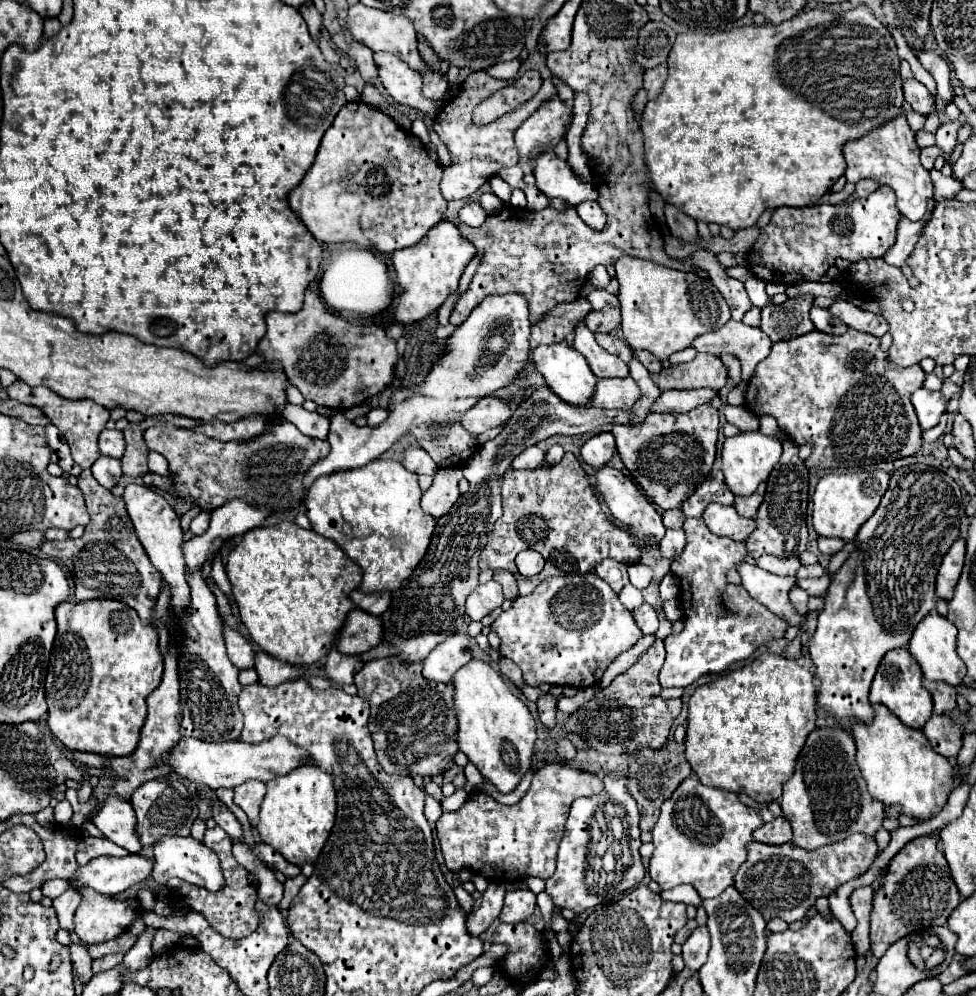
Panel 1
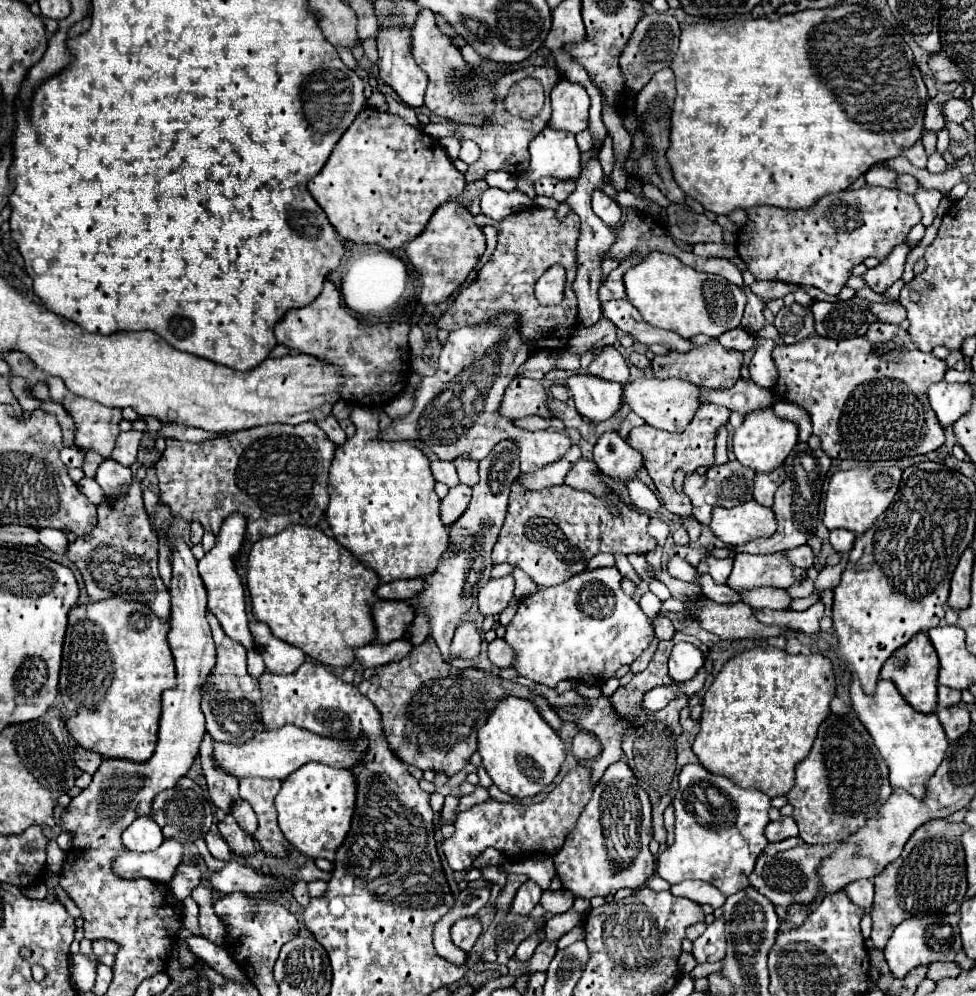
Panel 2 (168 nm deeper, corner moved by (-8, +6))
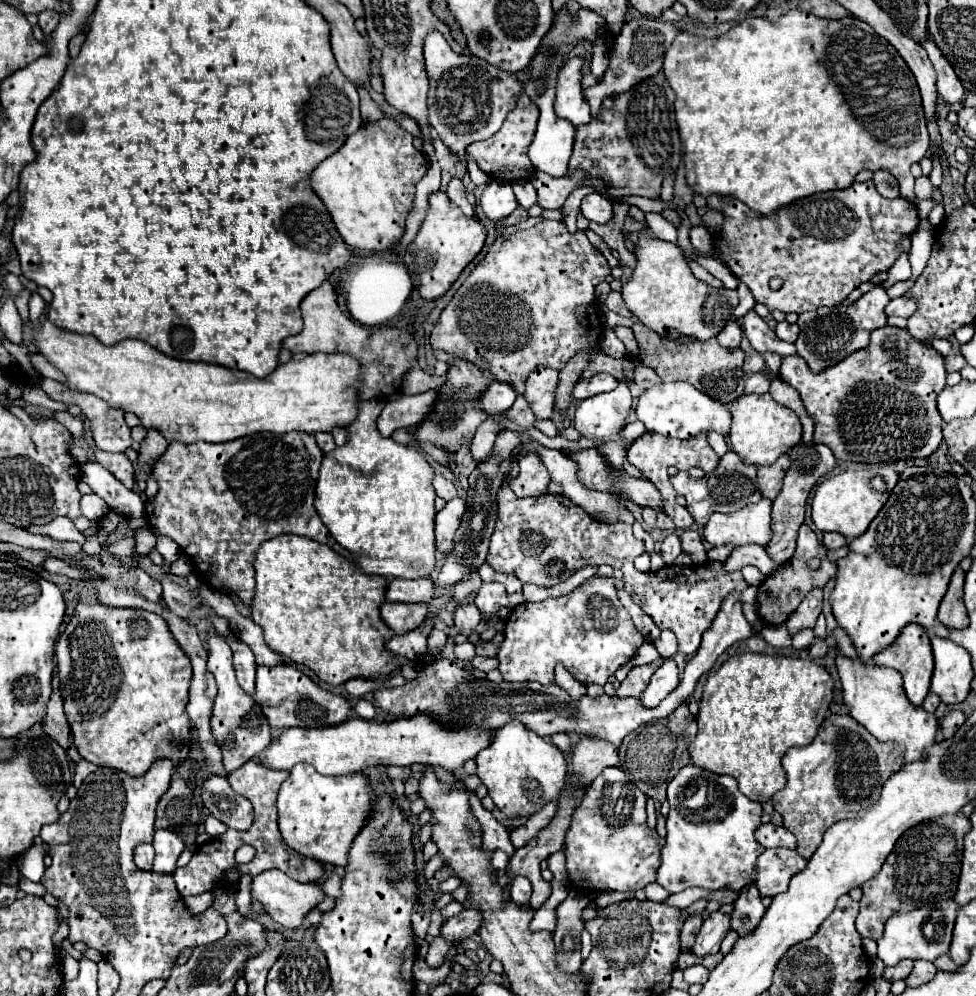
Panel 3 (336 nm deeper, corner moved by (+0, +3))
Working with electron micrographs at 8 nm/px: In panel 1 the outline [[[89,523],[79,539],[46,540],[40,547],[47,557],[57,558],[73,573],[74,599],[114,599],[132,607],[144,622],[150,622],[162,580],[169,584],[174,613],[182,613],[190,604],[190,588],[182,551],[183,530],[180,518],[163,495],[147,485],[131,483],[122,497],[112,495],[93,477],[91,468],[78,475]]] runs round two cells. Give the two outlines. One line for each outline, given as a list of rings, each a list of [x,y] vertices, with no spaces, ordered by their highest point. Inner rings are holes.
[[[82,468],[78,475],[89,523],[79,539],[46,540],[40,547],[47,557],[57,558],[73,573],[75,579],[74,599],[114,599],[132,607],[144,622],[150,622],[157,596],[162,585],[162,575],[150,563],[145,548],[137,538],[127,514],[122,497],[112,495],[93,477],[91,468]]]
[[[131,483],[124,491],[122,499],[137,538],[145,548],[150,563],[161,573],[162,580],[169,584],[174,613],[182,613],[190,604],[190,588],[186,580],[188,567],[182,551],[183,530],[179,524],[179,515],[163,495],[152,491],[147,485]]]

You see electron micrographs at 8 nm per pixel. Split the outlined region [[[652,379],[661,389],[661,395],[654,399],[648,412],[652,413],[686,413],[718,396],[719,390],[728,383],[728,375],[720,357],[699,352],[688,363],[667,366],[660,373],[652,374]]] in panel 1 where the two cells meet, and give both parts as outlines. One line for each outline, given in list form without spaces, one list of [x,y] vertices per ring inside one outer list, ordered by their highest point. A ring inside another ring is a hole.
[[[699,352],[688,363],[667,366],[652,379],[661,392],[668,390],[711,389],[717,391],[728,383],[728,375],[720,357]]]
[[[711,389],[692,390],[668,390],[661,392],[661,395],[654,399],[648,412],[652,413],[686,413],[703,404],[713,397],[718,396],[717,391]]]

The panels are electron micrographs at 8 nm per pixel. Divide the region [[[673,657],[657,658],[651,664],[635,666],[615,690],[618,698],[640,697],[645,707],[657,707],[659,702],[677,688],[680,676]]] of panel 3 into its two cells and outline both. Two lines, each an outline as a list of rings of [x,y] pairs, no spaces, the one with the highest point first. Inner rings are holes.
[[[660,657],[651,664],[635,666],[630,670],[627,678],[619,684],[619,687],[615,690],[615,696],[618,698],[641,697],[641,694],[649,687],[651,676],[653,676],[657,668],[660,668],[663,661],[664,659]]]
[[[673,657],[664,659],[660,668],[651,676],[649,687],[641,694],[641,703],[645,707],[657,707],[661,700],[677,688],[681,679],[677,668]]]

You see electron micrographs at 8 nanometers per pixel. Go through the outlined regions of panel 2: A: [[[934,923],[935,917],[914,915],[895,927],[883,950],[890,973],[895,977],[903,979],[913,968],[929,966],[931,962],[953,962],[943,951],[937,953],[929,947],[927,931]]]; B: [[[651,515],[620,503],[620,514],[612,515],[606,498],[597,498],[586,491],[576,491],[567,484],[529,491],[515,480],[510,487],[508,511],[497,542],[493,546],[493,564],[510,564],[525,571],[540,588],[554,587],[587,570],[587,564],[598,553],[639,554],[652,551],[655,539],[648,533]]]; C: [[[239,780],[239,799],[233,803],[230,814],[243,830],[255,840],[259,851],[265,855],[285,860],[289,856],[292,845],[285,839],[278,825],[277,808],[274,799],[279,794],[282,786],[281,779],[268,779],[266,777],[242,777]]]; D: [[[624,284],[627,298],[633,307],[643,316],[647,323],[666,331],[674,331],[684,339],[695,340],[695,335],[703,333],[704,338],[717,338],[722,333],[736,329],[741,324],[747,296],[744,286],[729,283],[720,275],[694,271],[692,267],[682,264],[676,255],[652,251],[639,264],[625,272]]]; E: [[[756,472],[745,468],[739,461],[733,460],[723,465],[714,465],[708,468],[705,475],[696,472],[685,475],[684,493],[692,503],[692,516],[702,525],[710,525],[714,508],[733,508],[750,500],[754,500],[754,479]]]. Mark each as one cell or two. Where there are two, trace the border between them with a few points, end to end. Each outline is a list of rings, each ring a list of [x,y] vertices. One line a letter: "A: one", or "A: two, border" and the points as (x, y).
A: one
B: one
C: two, border (240, 798), (242, 797), (250, 804), (257, 817), (257, 826), (252, 832), (252, 836)
D: one
E: one

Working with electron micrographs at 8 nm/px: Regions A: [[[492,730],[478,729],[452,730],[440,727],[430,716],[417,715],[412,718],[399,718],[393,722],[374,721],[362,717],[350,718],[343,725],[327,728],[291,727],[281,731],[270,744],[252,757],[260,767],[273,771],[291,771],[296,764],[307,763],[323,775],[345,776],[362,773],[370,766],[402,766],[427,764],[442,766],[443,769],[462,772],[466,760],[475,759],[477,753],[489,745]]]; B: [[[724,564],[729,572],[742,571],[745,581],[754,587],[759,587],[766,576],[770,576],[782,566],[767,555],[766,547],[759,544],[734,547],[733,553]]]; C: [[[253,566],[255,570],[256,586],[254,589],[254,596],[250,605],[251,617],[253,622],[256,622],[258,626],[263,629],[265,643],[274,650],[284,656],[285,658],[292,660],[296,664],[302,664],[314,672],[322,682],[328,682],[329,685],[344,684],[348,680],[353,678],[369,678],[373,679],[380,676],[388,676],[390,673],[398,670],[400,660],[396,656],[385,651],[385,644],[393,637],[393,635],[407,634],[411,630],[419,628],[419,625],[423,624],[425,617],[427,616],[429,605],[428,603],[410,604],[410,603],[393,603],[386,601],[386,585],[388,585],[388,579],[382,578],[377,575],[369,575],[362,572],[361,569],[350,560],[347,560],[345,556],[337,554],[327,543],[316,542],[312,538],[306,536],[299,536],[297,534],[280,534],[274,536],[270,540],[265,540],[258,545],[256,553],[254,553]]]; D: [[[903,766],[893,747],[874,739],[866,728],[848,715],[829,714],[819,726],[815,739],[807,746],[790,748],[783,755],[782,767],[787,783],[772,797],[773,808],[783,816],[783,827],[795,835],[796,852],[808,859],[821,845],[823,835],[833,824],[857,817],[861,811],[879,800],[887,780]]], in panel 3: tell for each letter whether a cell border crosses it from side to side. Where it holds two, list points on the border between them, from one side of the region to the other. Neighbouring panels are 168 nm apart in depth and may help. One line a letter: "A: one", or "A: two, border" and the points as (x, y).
A: one
B: two, border (742, 570), (747, 564), (751, 564), (765, 577)
C: two, border (385, 600), (379, 607), (380, 618), (394, 634)
D: one

